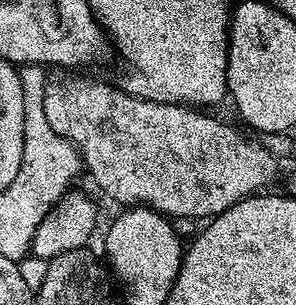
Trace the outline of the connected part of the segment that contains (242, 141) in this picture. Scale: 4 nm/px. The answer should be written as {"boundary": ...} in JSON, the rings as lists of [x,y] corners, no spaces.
{"boundary":[[[74,77],[71,81],[51,80],[44,95],[44,119],[56,135],[66,137],[82,156],[85,172],[106,197],[119,201],[122,207],[155,209],[171,219],[206,217],[213,219],[225,213],[238,201],[255,196],[278,173],[279,158],[253,136],[245,137],[238,129],[205,117],[205,112],[185,103],[149,101],[125,88],[113,89],[102,81]]]}

